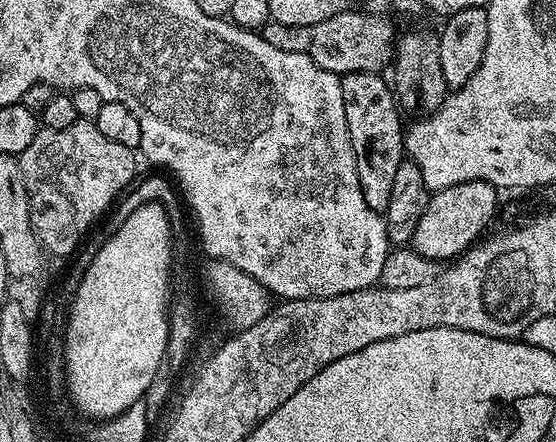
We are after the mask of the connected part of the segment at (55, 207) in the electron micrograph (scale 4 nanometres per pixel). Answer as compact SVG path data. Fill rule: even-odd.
M80 119L73 127L61 131L40 128L33 143L25 147L17 160L35 234L50 256L52 253L55 257L70 258L80 248L96 222L136 180L135 156L136 150L121 147L121 143L113 143L113 139L105 139L94 121Z

